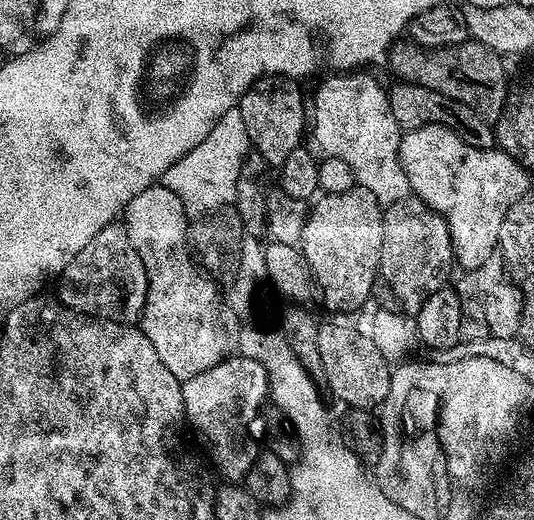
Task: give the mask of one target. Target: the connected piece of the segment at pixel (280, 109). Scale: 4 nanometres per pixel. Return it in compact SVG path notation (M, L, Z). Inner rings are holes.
M267 75L254 81L238 104L240 120L242 125L246 125L251 150L260 153L269 168L279 169L286 157L301 146L303 139L300 138L306 135L306 95L300 92L300 87L301 84L295 79L288 79L284 75Z

